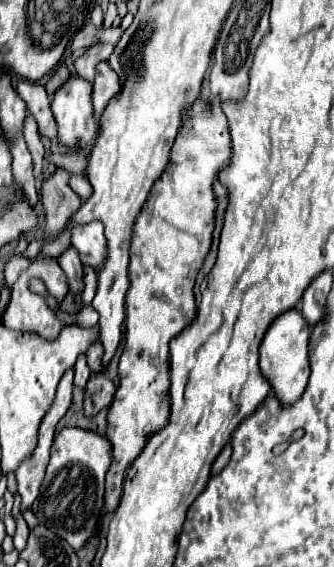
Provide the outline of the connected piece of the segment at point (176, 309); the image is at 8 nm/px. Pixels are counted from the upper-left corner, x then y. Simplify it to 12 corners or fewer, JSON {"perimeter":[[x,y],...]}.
{"perimeter":[[197,99],[131,237],[105,437],[113,513],[169,419],[169,343],[197,315],[213,183],[231,159]]}

